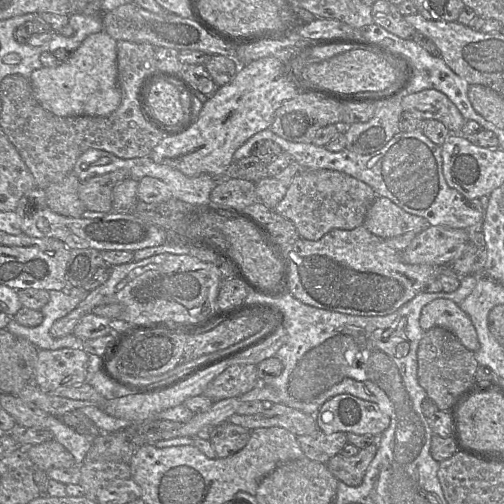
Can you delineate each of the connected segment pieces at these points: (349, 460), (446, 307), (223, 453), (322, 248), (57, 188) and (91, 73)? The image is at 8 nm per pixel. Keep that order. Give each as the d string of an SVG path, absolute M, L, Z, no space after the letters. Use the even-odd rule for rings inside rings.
M378 440L361 449L355 456L346 456L343 453L337 454L327 461L326 466L339 481L349 486L359 486L362 484L377 451Z
M435 299L425 305L420 316L420 326L427 331L433 327L444 327L453 332L470 351L480 348L475 326L459 306L449 299Z
M228 421L215 426L210 442L218 458L229 457L243 449L251 437L251 431Z
M361 225L352 230L334 229L325 234L321 239L317 241L298 239L291 245L280 245L282 256L286 265L286 277L283 285L283 293L290 293L301 302L321 309L340 312L349 315L356 316L386 316L396 312L404 304L412 300L417 294L422 292L425 286L431 279L438 279L438 276L442 274L442 269L449 267L436 266L430 264L407 264L401 259L401 252L396 251L389 247L386 243L386 239L376 236L371 233L364 225Z
M71 172L60 182L48 186L44 191L49 208L66 217L81 218L86 208L78 195L80 183Z
M105 31L91 34L66 62L60 62L56 67L41 67L32 72L29 80L38 102L57 116L108 116L121 103L117 41Z

